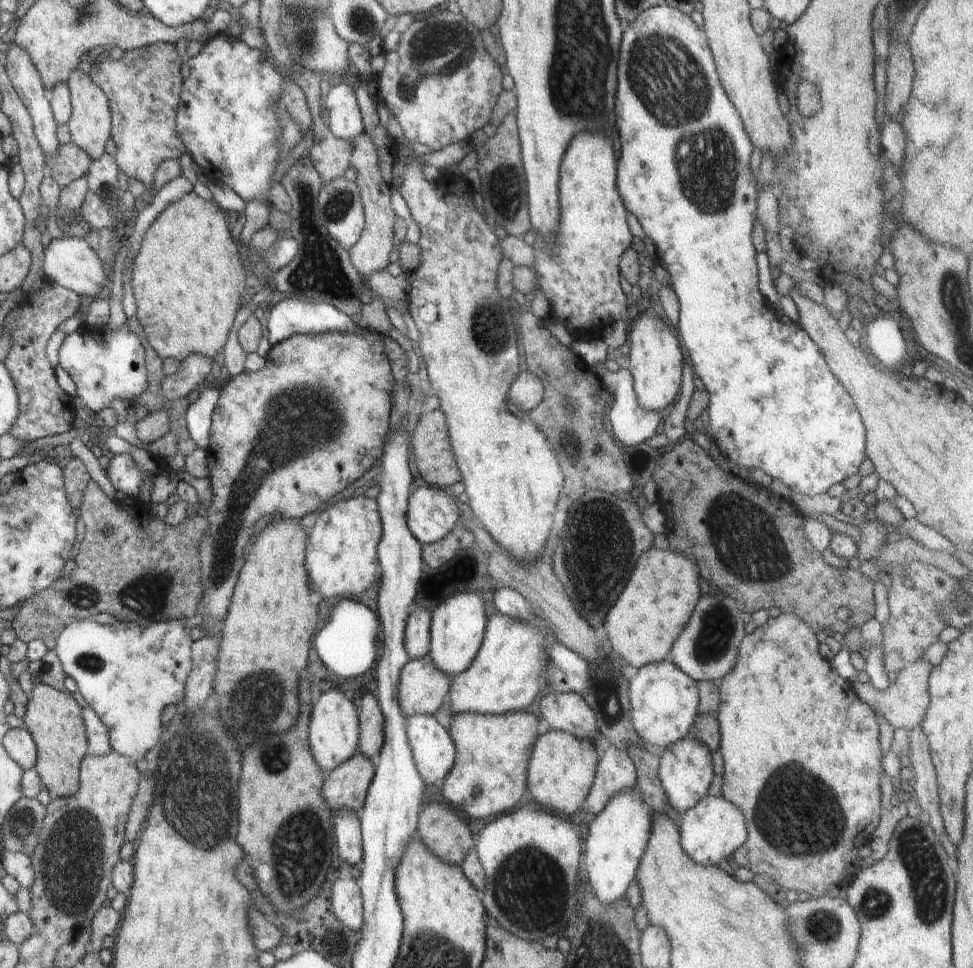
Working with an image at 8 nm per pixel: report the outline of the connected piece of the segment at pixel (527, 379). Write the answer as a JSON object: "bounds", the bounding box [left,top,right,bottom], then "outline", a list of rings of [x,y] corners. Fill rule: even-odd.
{"bounds":[508,370,544,417],"outline":[[[528,370],[520,373],[508,390],[508,403],[518,415],[527,417],[528,412],[538,406],[544,398],[544,382]]]}

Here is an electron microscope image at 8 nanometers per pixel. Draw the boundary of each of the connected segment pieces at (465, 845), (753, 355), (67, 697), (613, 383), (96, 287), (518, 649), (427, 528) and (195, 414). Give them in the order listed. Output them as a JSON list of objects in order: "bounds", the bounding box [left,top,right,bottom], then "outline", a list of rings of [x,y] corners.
[{"bounds":[415,802,475,866],"outline":[[[430,802],[420,812],[415,836],[444,862],[461,866],[475,840],[468,823],[448,804]]]},{"bounds":[616,4,867,497],"outline":[[[664,4],[644,10],[636,20],[628,24],[628,28],[623,32],[622,50],[620,50],[620,60],[618,60],[618,92],[616,92],[616,116],[618,116],[616,126],[618,126],[618,138],[619,142],[622,142],[622,148],[620,148],[618,166],[616,166],[616,184],[625,208],[636,217],[645,236],[648,236],[654,243],[657,264],[663,265],[671,277],[670,286],[679,302],[678,330],[690,355],[694,372],[708,391],[707,410],[708,418],[710,418],[710,434],[719,452],[735,465],[738,464],[745,469],[758,468],[773,479],[784,482],[794,493],[808,497],[818,493],[827,493],[835,484],[850,484],[867,457],[864,426],[860,422],[859,412],[856,412],[852,404],[852,398],[838,384],[838,380],[832,378],[832,372],[828,370],[824,362],[826,358],[820,352],[820,348],[802,327],[792,326],[785,318],[782,322],[778,322],[772,316],[772,308],[766,306],[764,298],[758,292],[758,286],[756,286],[759,281],[758,264],[752,240],[752,229],[756,221],[756,198],[758,198],[756,188],[758,179],[750,168],[753,144],[746,134],[738,111],[730,102],[728,95],[724,94],[703,27],[692,21],[689,15]]]},{"bounds":[22,682,86,797],"outline":[[[38,682],[31,692],[31,698],[27,703],[27,711],[22,720],[23,725],[31,732],[39,745],[39,762],[35,770],[40,777],[43,787],[46,787],[53,797],[74,796],[81,788],[78,788],[78,766],[82,766],[86,756],[86,734],[84,720],[82,720],[82,708],[74,699],[74,695],[67,690],[56,690],[56,687]]]},{"bounds":[596,365,662,446],"outline":[[[624,365],[622,369],[616,372],[607,369],[606,372],[596,374],[613,397],[613,406],[610,410],[610,426],[612,426],[614,436],[626,446],[637,446],[638,444],[644,444],[648,438],[656,435],[656,430],[658,430],[662,418],[660,411],[644,410],[640,406],[640,402],[636,398],[636,392],[634,392],[634,378],[632,378],[632,372],[630,372],[628,366]]]},{"bounds":[43,235,110,297],"outline":[[[64,235],[61,238],[54,238],[44,249],[43,271],[45,279],[50,283],[55,283],[64,289],[75,290],[76,294],[84,296],[103,297],[105,290],[110,285],[107,266],[104,265],[96,250],[92,250],[89,243],[84,238]]]},{"bounds":[450,614,555,714],"outline":[[[532,614],[532,622],[506,615],[493,615],[488,619],[484,642],[474,662],[460,674],[452,676],[450,708],[454,714],[476,712],[485,714],[506,714],[506,712],[527,711],[544,684],[544,670],[550,664],[546,654],[546,636],[555,639],[546,624]]]},{"bounds":[406,486,465,545],"outline":[[[420,486],[409,496],[406,522],[419,542],[427,545],[459,532],[458,520],[465,510],[446,488]]]},{"bounds":[185,386,220,450],"outline":[[[212,386],[201,387],[194,395],[185,414],[187,429],[198,448],[206,450],[210,444],[210,430],[220,390]]]}]

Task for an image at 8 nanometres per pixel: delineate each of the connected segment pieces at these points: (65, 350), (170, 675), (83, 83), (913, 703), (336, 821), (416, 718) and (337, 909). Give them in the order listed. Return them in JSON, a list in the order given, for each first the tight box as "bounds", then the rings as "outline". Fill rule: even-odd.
[{"bounds":[58,322,148,413],"outline":[[[127,322],[116,328],[106,341],[99,340],[99,334],[86,326],[67,334],[58,354],[58,365],[72,378],[80,400],[95,413],[110,407],[116,398],[129,405],[148,390],[144,348]]]},{"bounds":[52,618,194,760],"outline":[[[186,618],[164,620],[150,626],[138,626],[136,622],[122,620],[103,625],[86,619],[72,622],[56,638],[56,646],[52,648],[64,672],[76,682],[84,700],[106,726],[110,746],[118,754],[140,760],[152,748],[162,743],[162,738],[166,736],[161,723],[162,711],[168,705],[179,707],[183,702],[184,684],[192,670],[194,640],[190,632],[191,628],[187,626]]]},{"bounds":[67,70,110,161],"outline":[[[75,70],[67,82],[71,96],[71,115],[67,122],[70,140],[87,151],[92,161],[98,160],[104,154],[106,140],[110,138],[110,108],[108,108],[110,96],[106,94],[103,87],[92,82],[92,79],[82,70]]]},{"bounds":[852,659,931,731],"outline":[[[918,659],[908,666],[904,666],[900,672],[892,676],[892,684],[886,690],[878,690],[869,683],[861,683],[858,680],[852,682],[860,701],[865,702],[878,712],[894,728],[904,728],[909,731],[914,726],[921,726],[926,716],[929,703],[928,677],[930,676],[931,665],[928,662]]]},{"bounds":[333,810,364,867],"outline":[[[338,810],[334,812],[333,824],[336,854],[350,867],[360,866],[364,854],[359,815],[352,810]]]},{"bounds":[406,714,456,784],"outline":[[[414,714],[406,728],[416,768],[424,784],[445,778],[456,760],[456,748],[450,733],[430,714]]]},{"bounds":[332,874,364,935],"outline":[[[348,874],[346,880],[336,878],[332,892],[332,912],[334,916],[352,932],[359,935],[364,924],[363,898],[360,887],[353,877]]]}]

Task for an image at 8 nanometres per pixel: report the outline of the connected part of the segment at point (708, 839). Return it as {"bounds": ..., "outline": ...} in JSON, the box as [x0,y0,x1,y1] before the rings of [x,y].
{"bounds":[677,793,748,866],"outline":[[[710,793],[703,796],[696,802],[696,806],[683,811],[677,819],[682,848],[700,866],[718,865],[718,862],[733,854],[748,838],[742,810],[722,795]]]}

